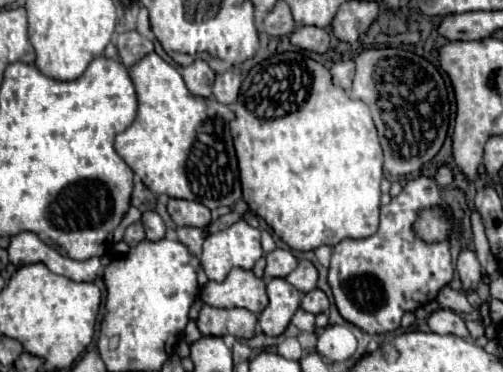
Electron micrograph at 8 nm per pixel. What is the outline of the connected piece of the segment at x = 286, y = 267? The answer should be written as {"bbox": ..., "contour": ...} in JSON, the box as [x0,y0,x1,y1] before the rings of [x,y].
{"bbox":[265,249,297,279],"contour":[[[275,249],[267,253],[267,267],[265,267],[265,279],[273,277],[285,277],[297,267],[297,259],[287,249]]]}

